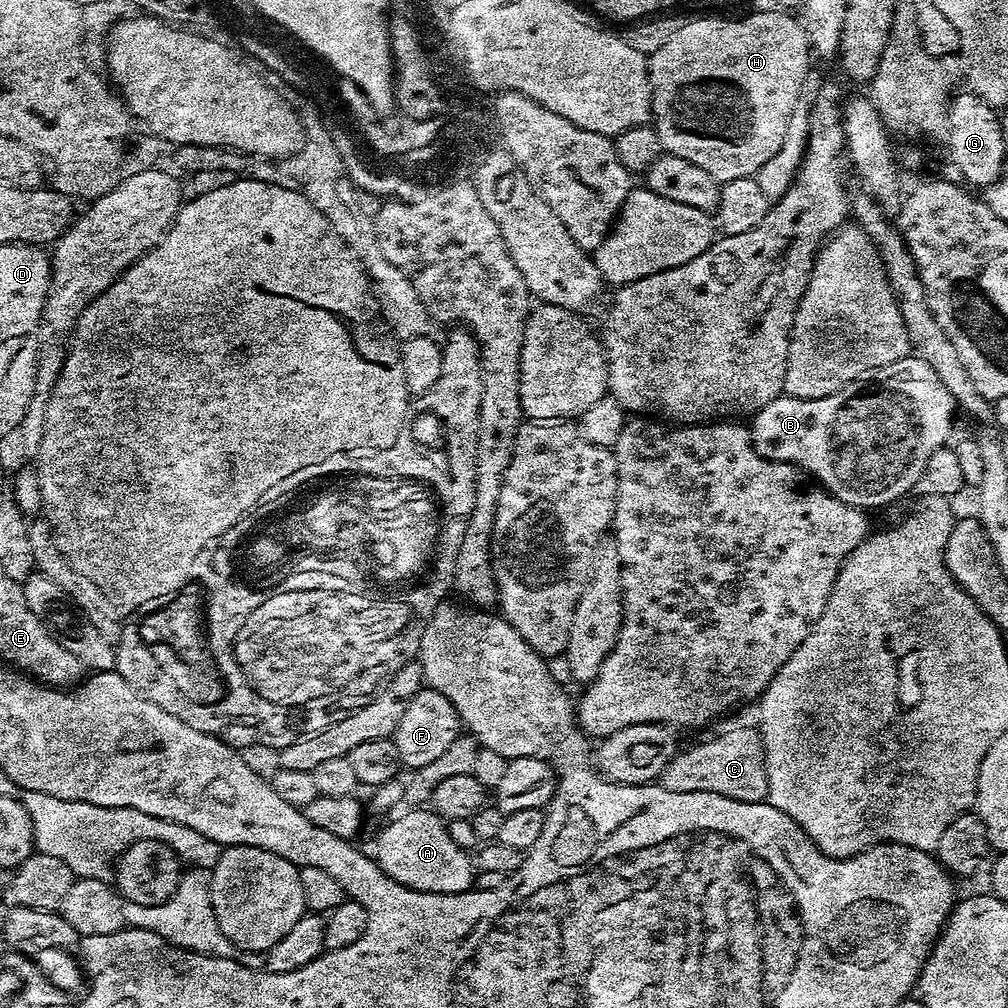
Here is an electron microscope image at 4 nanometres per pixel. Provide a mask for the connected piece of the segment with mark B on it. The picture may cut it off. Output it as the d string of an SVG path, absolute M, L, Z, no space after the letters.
M909 354L889 364L869 367L856 380L829 396L807 400L782 394L755 412L750 420L750 431L754 450L758 450L762 458L794 464L834 498L869 510L902 499L916 483L921 483L930 454L949 443L952 415L957 412L956 400L950 390L942 386L938 374L926 366L921 356Z

